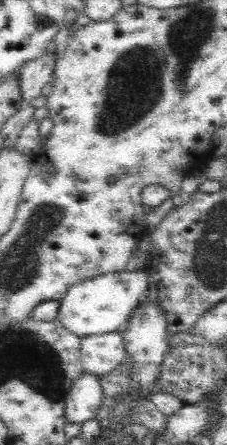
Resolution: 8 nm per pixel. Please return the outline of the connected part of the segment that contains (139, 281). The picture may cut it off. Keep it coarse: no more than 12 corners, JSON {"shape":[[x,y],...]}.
{"shape":[[145,271],[76,283],[57,320],[78,337],[116,332],[148,288]]}

